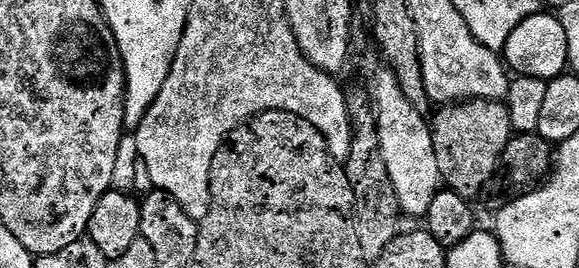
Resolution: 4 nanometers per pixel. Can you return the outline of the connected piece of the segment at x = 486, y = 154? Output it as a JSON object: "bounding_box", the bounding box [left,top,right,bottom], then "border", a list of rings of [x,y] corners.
{"bounding_box":[430,100,513,197],"border":[[[465,100],[440,107],[438,111],[430,125],[439,175],[450,191],[470,197],[470,192],[479,192],[496,179],[499,160],[513,135],[511,109],[502,100]]]}

